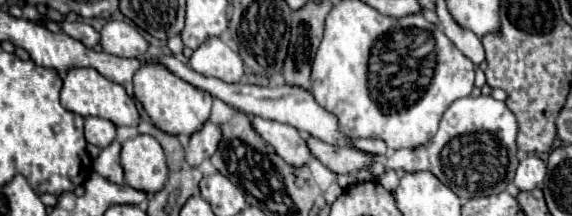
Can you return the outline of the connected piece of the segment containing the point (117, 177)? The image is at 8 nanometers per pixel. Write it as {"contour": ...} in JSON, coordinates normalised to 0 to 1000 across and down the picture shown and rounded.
{"contour":[[[199,653],[185,690],[175,699],[175,718],[164,736],[164,792],[185,819],[196,847],[217,847],[217,792],[210,764],[210,662]]]}

